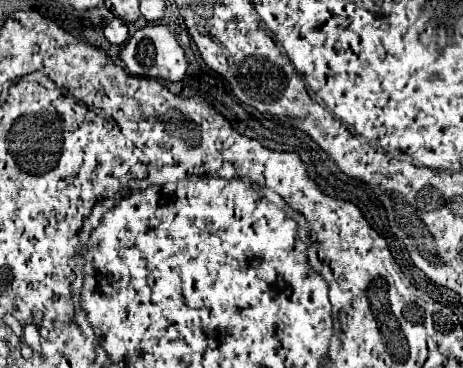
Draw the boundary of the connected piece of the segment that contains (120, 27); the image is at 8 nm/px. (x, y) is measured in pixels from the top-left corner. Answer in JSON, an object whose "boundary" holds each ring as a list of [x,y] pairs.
{"boundary":[[[114,18],[106,28],[104,28],[104,36],[108,42],[112,44],[124,44],[128,38],[128,24],[120,18]]]}

